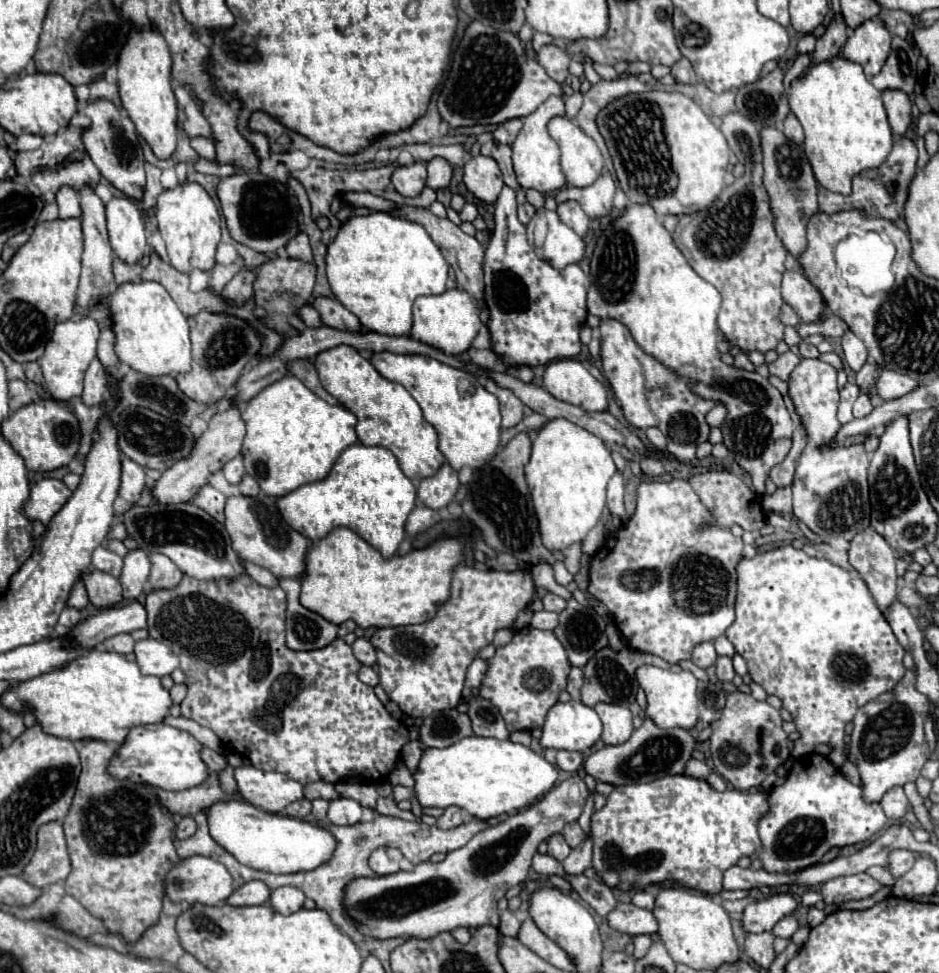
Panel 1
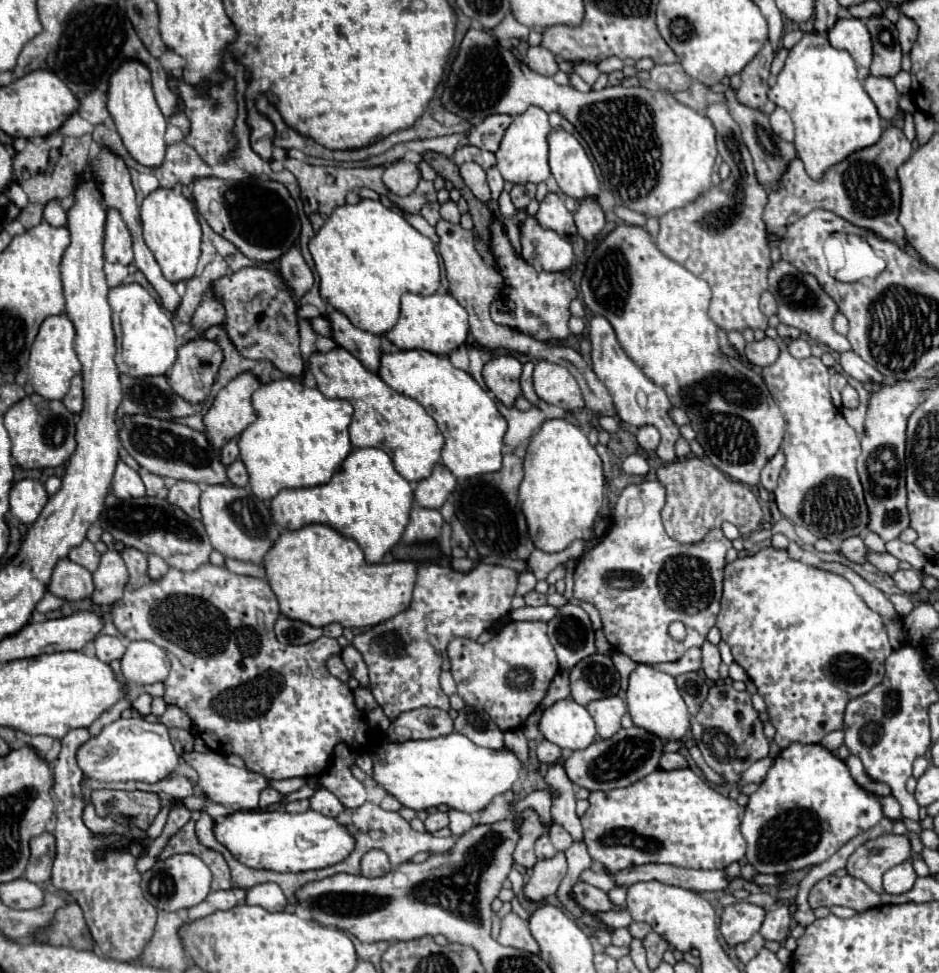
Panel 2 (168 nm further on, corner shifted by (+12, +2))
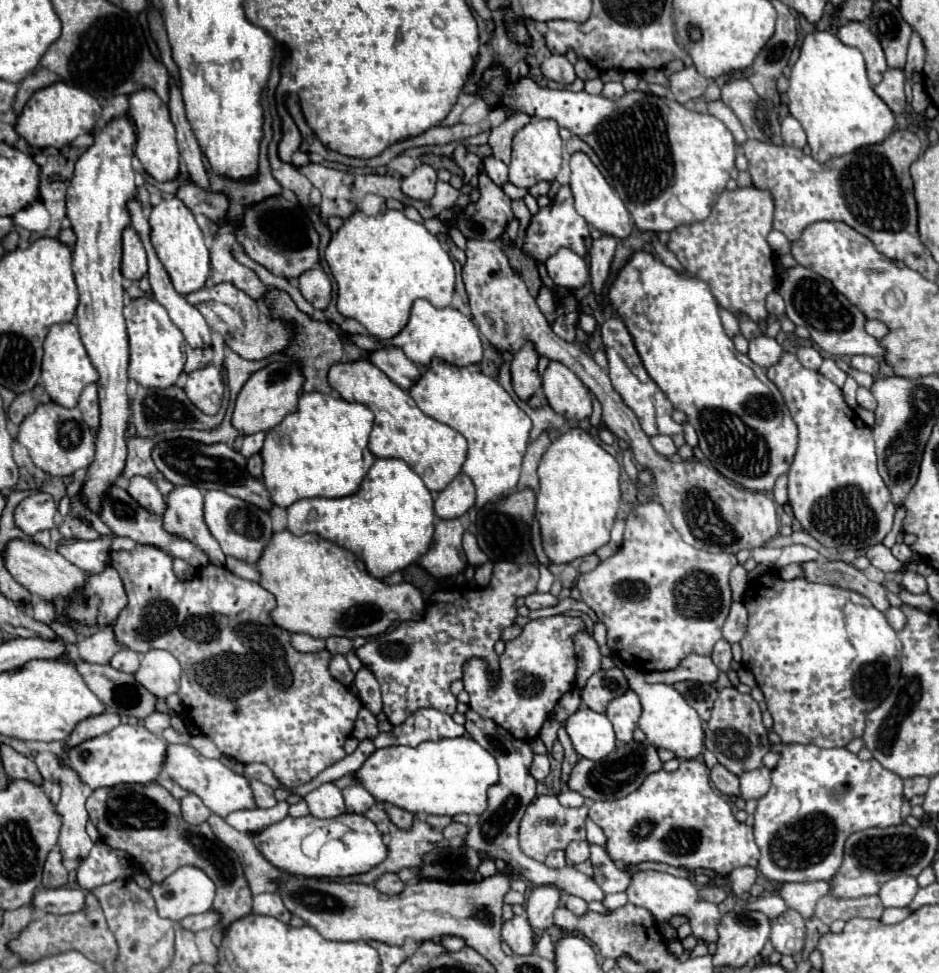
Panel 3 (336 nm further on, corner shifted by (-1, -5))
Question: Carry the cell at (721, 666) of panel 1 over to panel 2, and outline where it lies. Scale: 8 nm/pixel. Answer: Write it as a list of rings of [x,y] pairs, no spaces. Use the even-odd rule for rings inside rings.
[[[705,641],[701,651],[703,651],[703,671],[705,671],[705,675],[711,681],[717,681],[719,679],[719,665],[721,665],[719,649],[715,645],[711,645],[709,641]]]

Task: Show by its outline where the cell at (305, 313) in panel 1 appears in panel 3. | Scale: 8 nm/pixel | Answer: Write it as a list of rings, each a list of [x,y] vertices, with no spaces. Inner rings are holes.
[[[426,300],[414,302],[408,324],[404,326],[404,330],[398,336],[390,338],[388,342],[372,338],[372,336],[360,336],[360,334],[350,336],[348,342],[356,344],[358,348],[362,348],[366,352],[374,352],[384,346],[396,346],[418,366],[428,366],[434,358],[440,358],[454,366],[470,366],[470,364],[478,364],[482,360],[482,342],[480,342],[480,332],[478,332],[478,326],[474,324],[474,320],[452,308],[434,308]]]

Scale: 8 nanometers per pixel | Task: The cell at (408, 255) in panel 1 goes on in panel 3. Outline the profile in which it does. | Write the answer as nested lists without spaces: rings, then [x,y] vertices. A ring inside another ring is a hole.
[[[386,210],[378,216],[366,216],[364,212],[352,214],[332,236],[326,248],[326,262],[338,284],[340,314],[358,320],[374,338],[394,338],[406,326],[416,298],[424,298],[436,308],[446,308],[454,294],[454,268],[448,252],[440,246],[440,240],[424,228],[424,224],[406,218],[398,210]]]

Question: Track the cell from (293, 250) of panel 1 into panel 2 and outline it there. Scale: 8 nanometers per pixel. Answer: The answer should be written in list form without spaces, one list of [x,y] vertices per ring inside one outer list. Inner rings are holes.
[[[291,247],[287,253],[283,253],[279,259],[279,271],[297,297],[303,297],[313,285],[313,273],[303,261],[297,247]]]

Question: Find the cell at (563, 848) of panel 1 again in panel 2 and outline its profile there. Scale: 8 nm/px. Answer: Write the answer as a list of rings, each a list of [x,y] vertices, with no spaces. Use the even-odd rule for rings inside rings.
[[[543,835],[543,837],[539,837],[537,841],[535,841],[535,855],[537,855],[537,859],[549,859],[549,857],[553,857],[557,851],[555,851],[555,847],[551,845],[551,841],[549,841],[549,837],[547,835]]]

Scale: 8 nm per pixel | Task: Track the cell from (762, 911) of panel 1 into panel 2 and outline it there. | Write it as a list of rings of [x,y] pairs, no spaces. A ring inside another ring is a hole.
[[[735,903],[725,907],[721,917],[721,935],[729,945],[739,945],[751,939],[759,931],[765,917],[765,909],[753,903]]]

